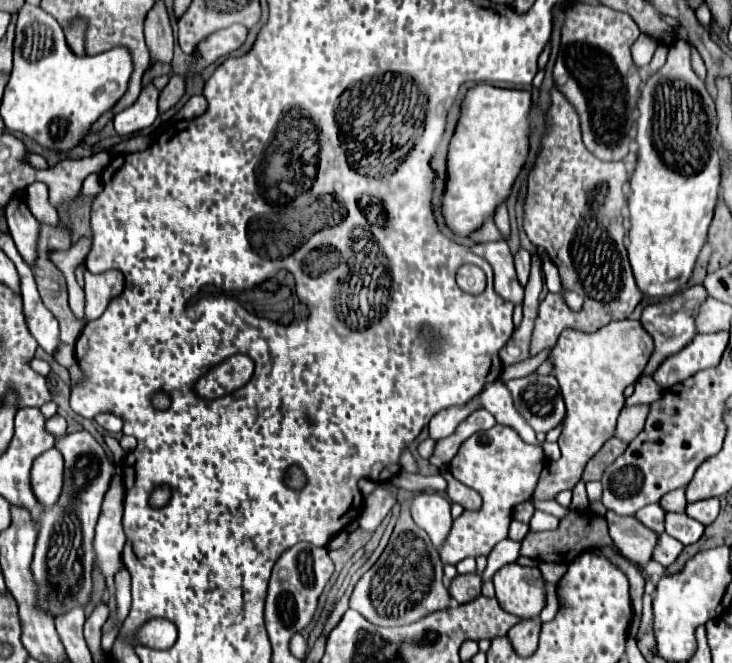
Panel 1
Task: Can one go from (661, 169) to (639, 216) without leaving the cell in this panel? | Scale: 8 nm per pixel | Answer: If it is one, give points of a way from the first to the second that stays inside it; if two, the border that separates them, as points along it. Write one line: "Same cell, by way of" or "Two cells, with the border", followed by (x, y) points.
Same cell, by way of (639, 201)

